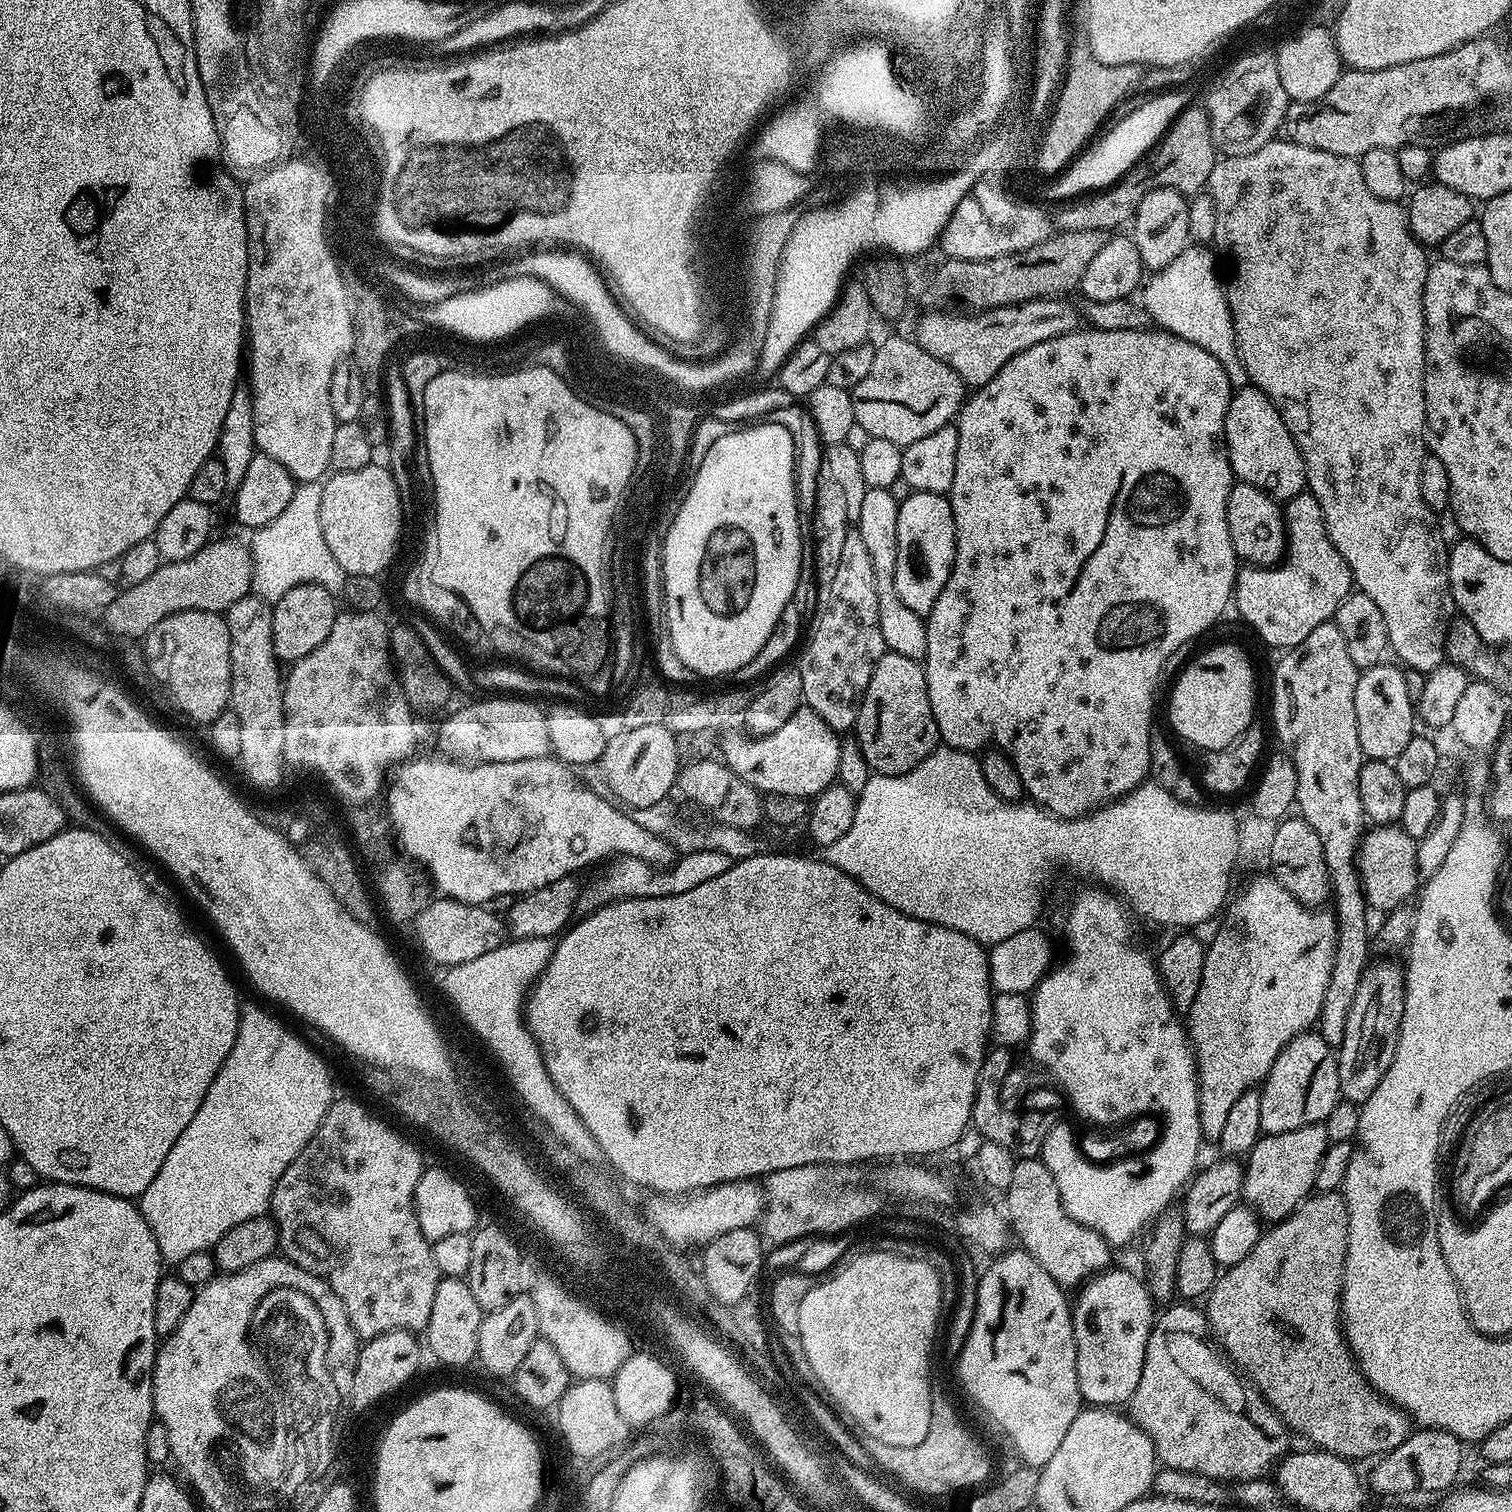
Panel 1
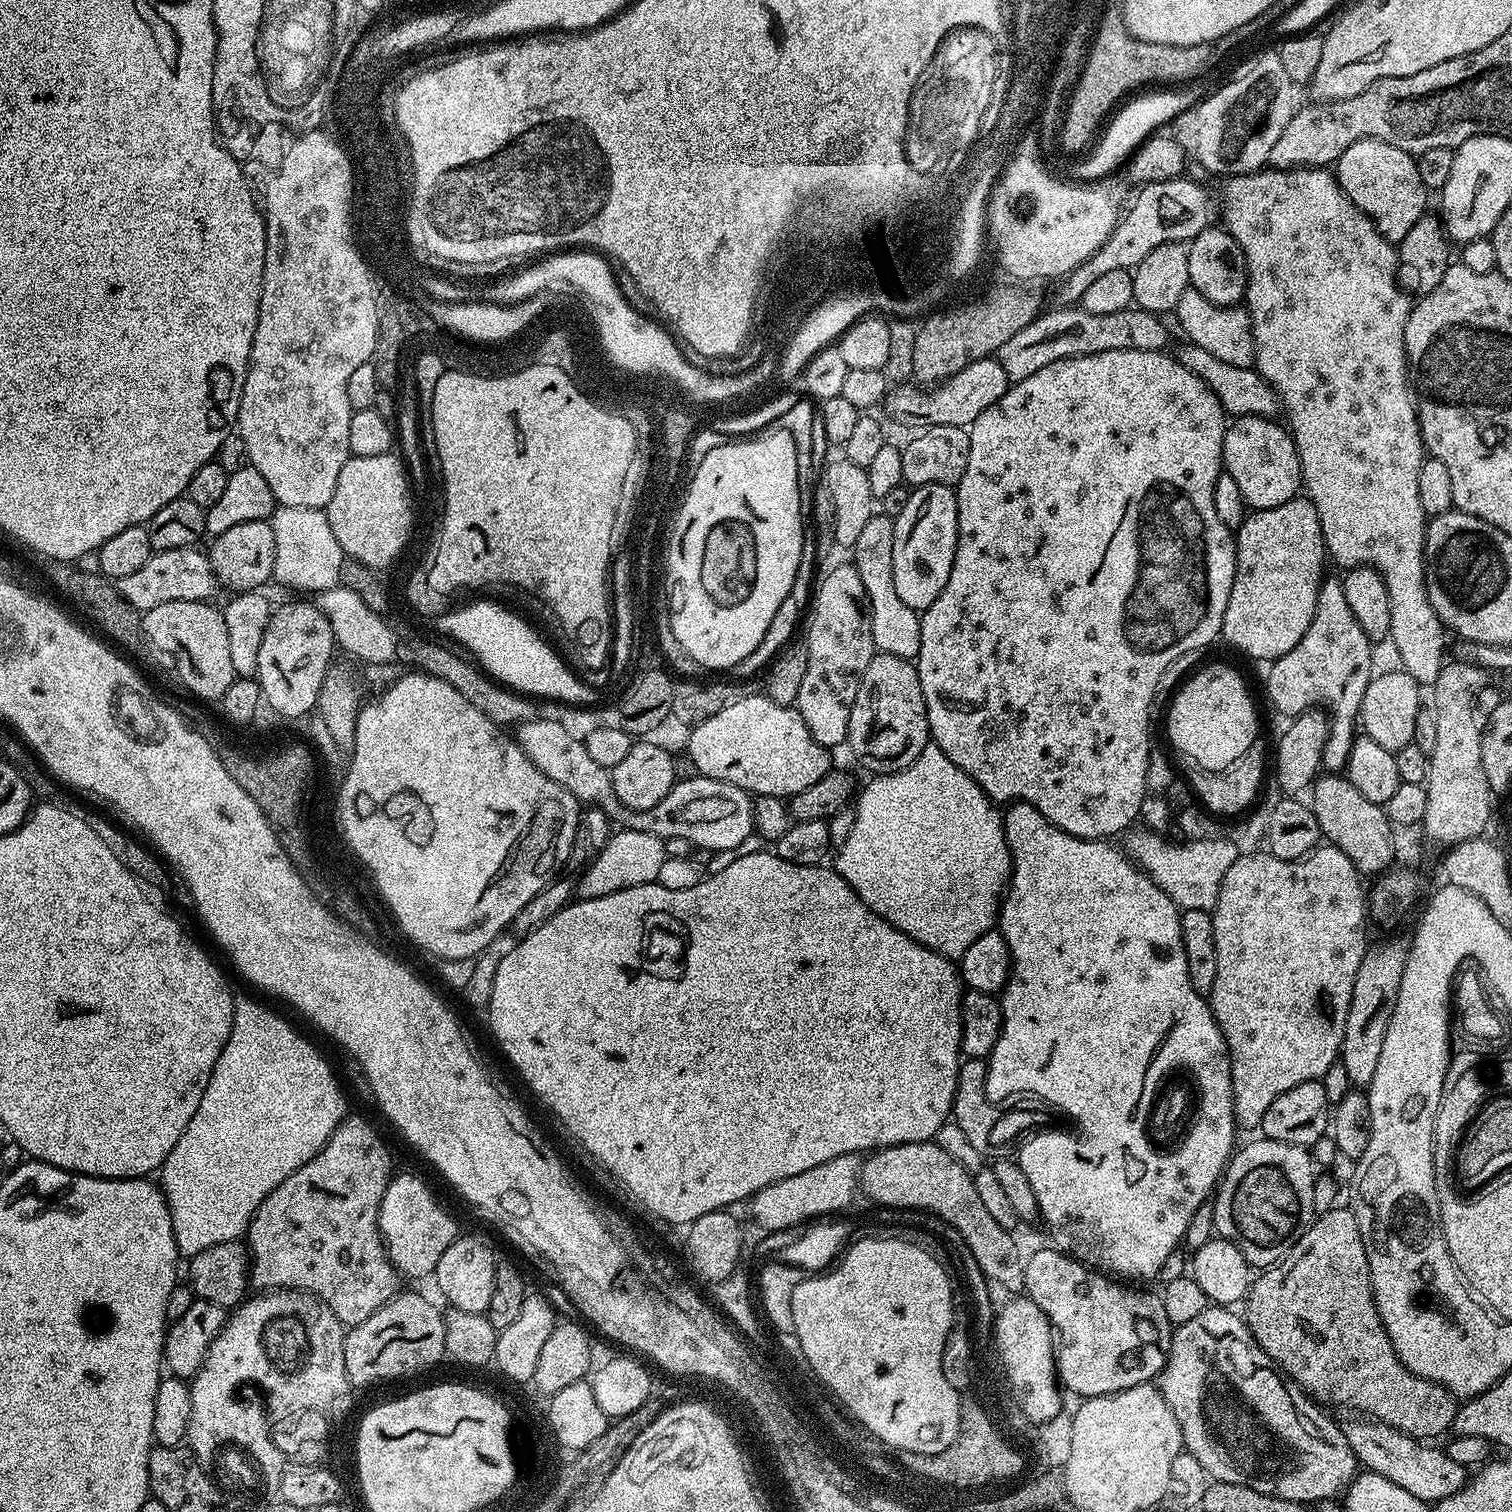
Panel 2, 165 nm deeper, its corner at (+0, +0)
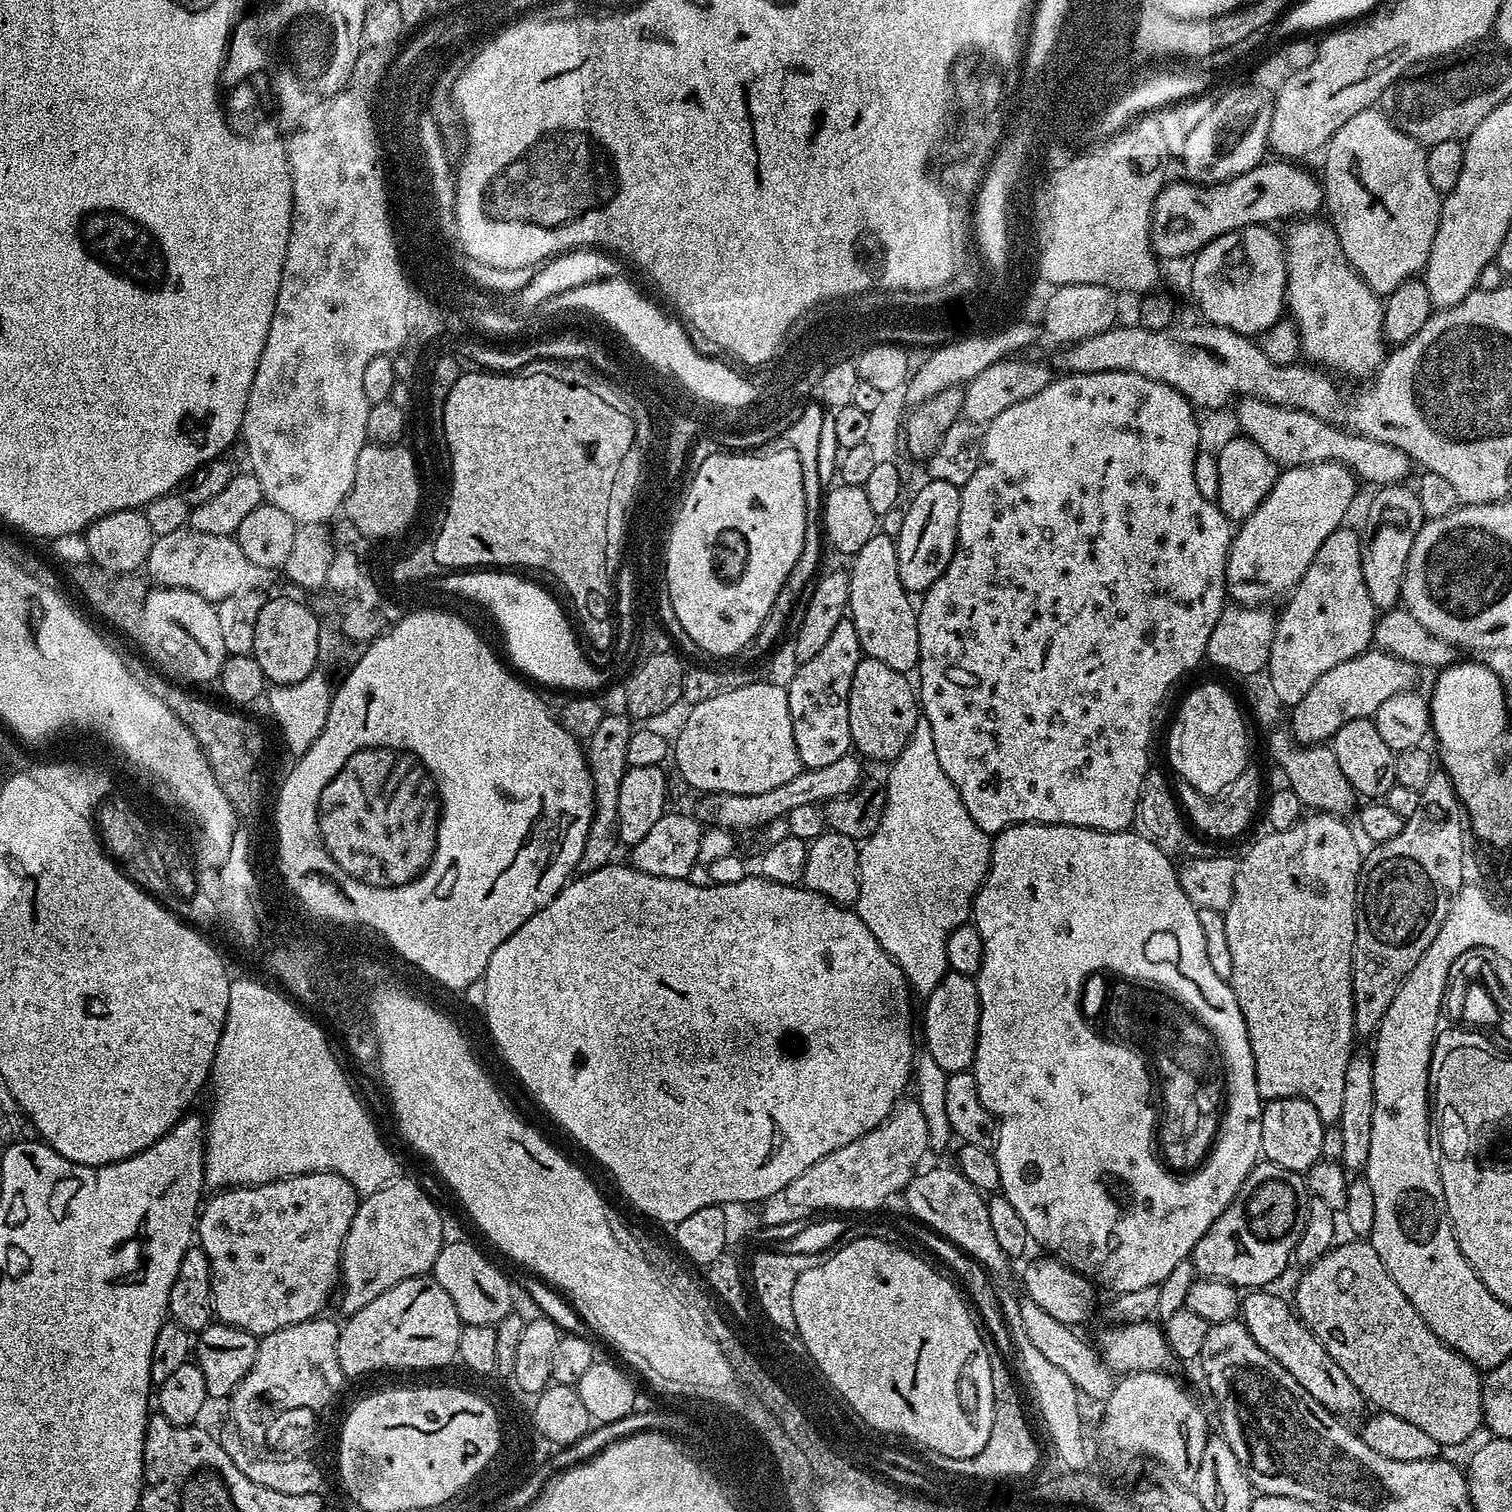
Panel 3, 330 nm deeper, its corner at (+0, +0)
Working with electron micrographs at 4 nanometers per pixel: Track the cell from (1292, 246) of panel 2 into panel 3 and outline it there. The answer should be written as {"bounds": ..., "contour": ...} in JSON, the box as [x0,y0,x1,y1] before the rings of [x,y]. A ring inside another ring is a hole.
{"bounds":[1283,219,1384,382],"contour":[[[1297,219],[1287,225],[1288,233],[1283,233],[1284,261],[1288,271],[1286,308],[1300,331],[1300,351],[1309,365],[1319,366],[1333,373],[1341,372],[1344,376],[1353,376],[1359,382],[1364,382],[1375,377],[1377,370],[1384,364],[1384,304],[1381,297],[1370,290],[1370,286],[1366,286],[1366,282],[1352,269],[1331,223],[1321,220]]]}

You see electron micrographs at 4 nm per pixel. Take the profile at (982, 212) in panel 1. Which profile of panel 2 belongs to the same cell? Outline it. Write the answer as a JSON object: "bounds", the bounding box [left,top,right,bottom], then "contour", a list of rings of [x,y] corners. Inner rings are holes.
{"bounds":[987,154,1122,282],"contour":[[[1025,154],[1023,156],[1016,156],[1012,161],[1008,162],[1007,168],[1003,170],[1002,175],[992,187],[991,196],[988,197],[988,219],[987,219],[987,235],[990,237],[991,243],[996,243],[996,256],[1000,259],[1000,264],[1009,272],[1013,281],[1019,282],[1022,279],[1027,279],[1029,276],[1034,276],[1038,282],[1045,282],[1045,280],[1059,281],[1061,278],[1070,274],[1070,270],[1074,270],[1078,266],[1082,266],[1088,258],[1090,258],[1098,250],[1100,246],[1108,238],[1110,238],[1116,225],[1120,223],[1122,215],[1122,207],[1120,208],[1120,188],[1116,184],[1106,184],[1108,182],[1069,182],[1067,184],[1064,180],[1059,180],[1056,176],[1051,176],[1038,161],[1035,160],[1035,155]],[[1023,200],[1028,200],[1028,213],[1025,216],[1019,216],[1016,213],[1016,207],[1019,206]]]}

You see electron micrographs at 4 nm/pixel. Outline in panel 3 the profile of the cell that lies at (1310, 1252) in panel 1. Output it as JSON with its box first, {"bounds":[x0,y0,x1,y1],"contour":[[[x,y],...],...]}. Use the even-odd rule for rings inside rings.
{"bounds":[1294,1238,1484,1446],"contour":[[[1352,1238],[1349,1241],[1349,1244],[1337,1243],[1329,1248],[1324,1253],[1324,1256],[1318,1258],[1313,1264],[1307,1265],[1301,1271],[1304,1273],[1301,1274],[1300,1281],[1296,1284],[1296,1300],[1294,1299],[1296,1315],[1319,1338],[1322,1346],[1326,1346],[1330,1358],[1334,1358],[1334,1362],[1338,1362],[1338,1366],[1342,1366],[1342,1370],[1346,1370],[1346,1378],[1350,1378],[1350,1382],[1354,1382],[1354,1386],[1358,1386],[1358,1390],[1363,1394],[1365,1401],[1371,1407],[1373,1404],[1373,1409],[1389,1412],[1390,1414],[1398,1414],[1398,1418],[1406,1418],[1406,1422],[1414,1422],[1414,1426],[1426,1430],[1426,1434],[1430,1434],[1430,1438],[1434,1438],[1434,1442],[1438,1442],[1442,1446],[1460,1444],[1463,1440],[1470,1439],[1479,1428],[1482,1428],[1484,1418],[1481,1373],[1465,1356],[1443,1344],[1432,1333],[1428,1323],[1418,1314],[1418,1310],[1414,1310],[1410,1298],[1406,1298],[1406,1294],[1402,1294],[1402,1290],[1398,1290],[1398,1282],[1394,1282],[1394,1278],[1390,1278],[1386,1266],[1382,1266],[1382,1258],[1378,1258],[1378,1254],[1372,1249],[1371,1243],[1365,1242],[1360,1238]]]}

